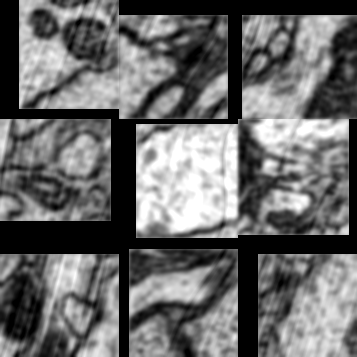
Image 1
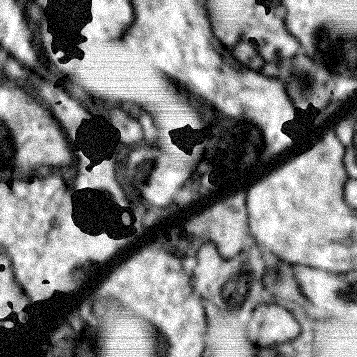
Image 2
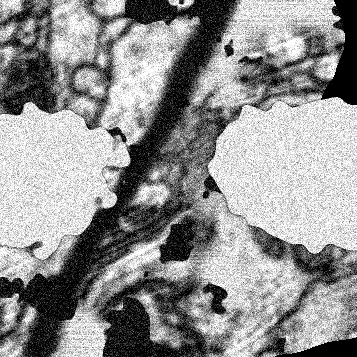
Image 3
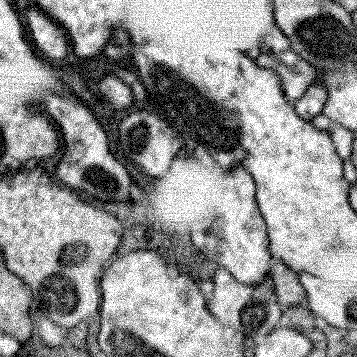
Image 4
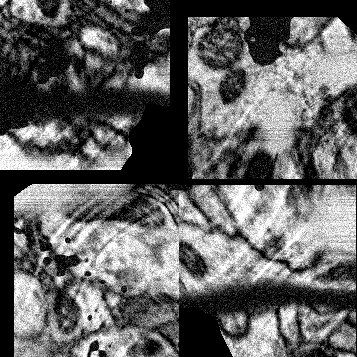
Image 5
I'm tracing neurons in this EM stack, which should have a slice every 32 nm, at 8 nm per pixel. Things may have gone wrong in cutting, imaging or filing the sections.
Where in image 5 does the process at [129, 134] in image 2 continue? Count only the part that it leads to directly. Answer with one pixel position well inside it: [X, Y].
[107, 43]

